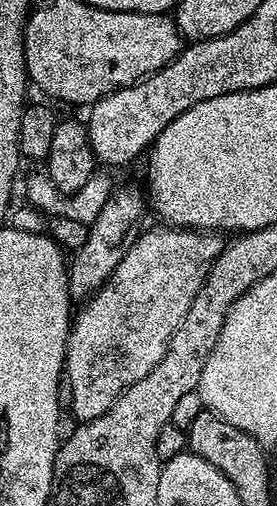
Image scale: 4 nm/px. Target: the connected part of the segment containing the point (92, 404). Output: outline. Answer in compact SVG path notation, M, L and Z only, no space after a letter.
M158 224L147 230L135 243L123 251L123 259L109 280L92 298L78 307L71 323L71 335L67 338L65 375L73 384L73 400L70 413L79 417L80 423L91 422L112 406L137 380L149 376L153 368L165 356L173 332L185 320L185 312L193 305L201 284L209 276L215 258L223 250L225 242L218 233L210 230L188 230L166 224Z

